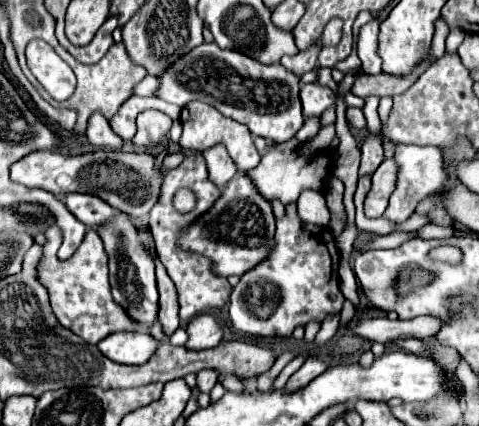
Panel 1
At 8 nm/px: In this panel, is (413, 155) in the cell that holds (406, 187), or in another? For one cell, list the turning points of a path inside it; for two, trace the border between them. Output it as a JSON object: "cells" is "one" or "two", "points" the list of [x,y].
{"cells":"one","points":[[403,183]]}

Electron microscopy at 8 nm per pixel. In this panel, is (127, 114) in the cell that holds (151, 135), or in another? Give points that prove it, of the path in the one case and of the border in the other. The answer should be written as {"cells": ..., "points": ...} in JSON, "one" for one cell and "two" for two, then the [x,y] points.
{"cells":"two","points":[[132,141],[133,137],[135,137],[135,135],[137,134],[136,120],[139,116],[139,113],[142,113],[143,111],[149,109],[156,110]]}

